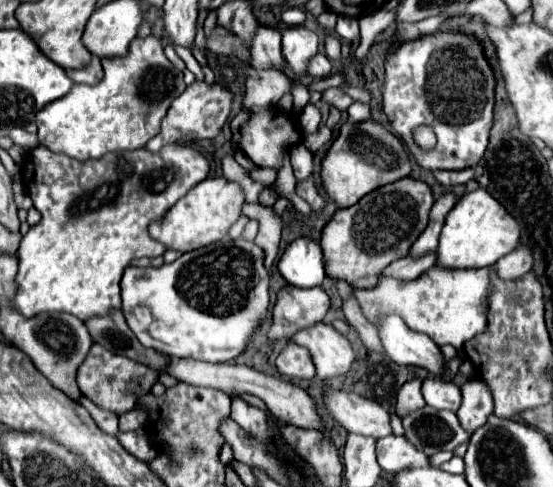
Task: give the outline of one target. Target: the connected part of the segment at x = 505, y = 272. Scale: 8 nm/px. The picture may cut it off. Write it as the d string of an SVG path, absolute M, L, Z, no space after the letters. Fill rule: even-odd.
M516 247L494 265L494 271L502 281L516 281L524 277L530 269L532 269L532 253L528 247Z

